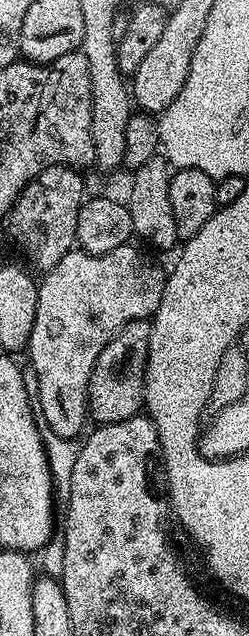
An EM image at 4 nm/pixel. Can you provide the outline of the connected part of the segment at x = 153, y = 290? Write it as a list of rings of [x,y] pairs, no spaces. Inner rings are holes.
[[[133,243],[120,245],[115,251],[104,253],[103,255],[91,255],[90,253],[82,253],[74,251],[63,255],[63,259],[59,259],[59,263],[55,263],[55,267],[49,273],[44,274],[40,278],[37,287],[37,306],[35,307],[35,327],[31,327],[31,339],[27,346],[27,354],[29,353],[29,361],[33,364],[33,373],[37,376],[37,393],[35,389],[35,397],[41,400],[41,409],[39,405],[39,413],[49,424],[49,429],[57,437],[77,437],[82,436],[81,428],[84,427],[85,421],[89,417],[89,380],[91,379],[91,371],[95,359],[99,359],[99,351],[103,351],[103,347],[114,335],[122,329],[127,323],[132,321],[144,321],[152,318],[153,312],[159,307],[159,299],[163,297],[163,287],[165,286],[166,270],[160,269],[153,261],[148,261],[139,250],[133,246]]]

